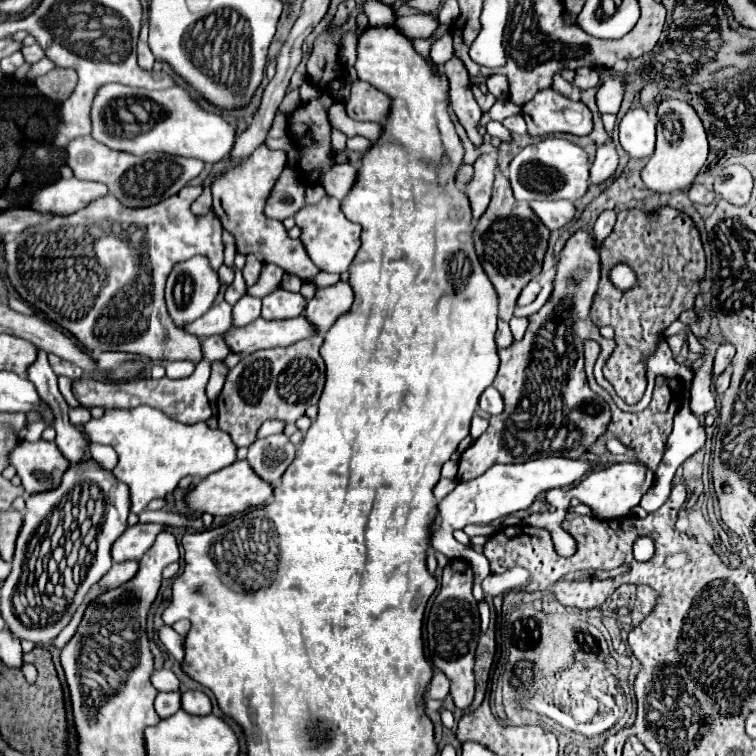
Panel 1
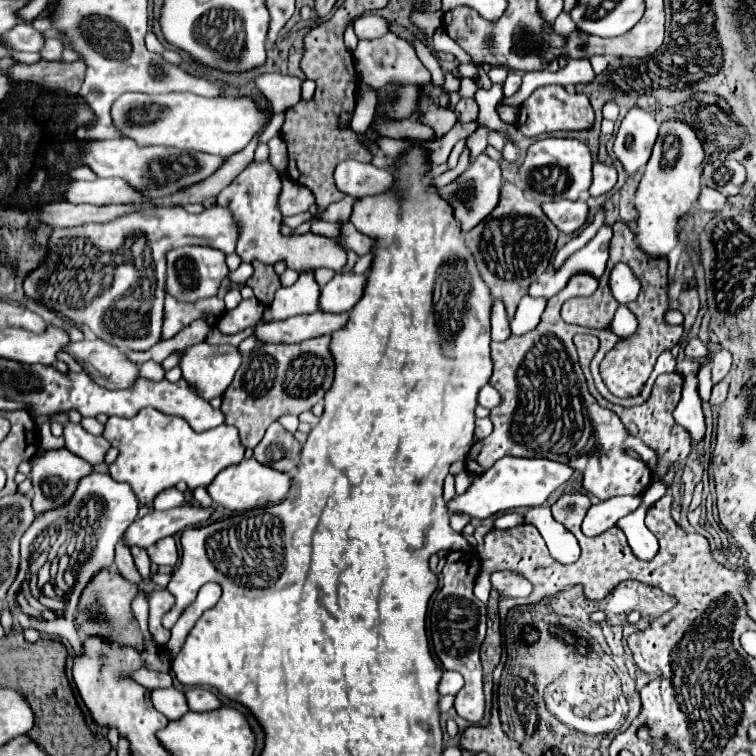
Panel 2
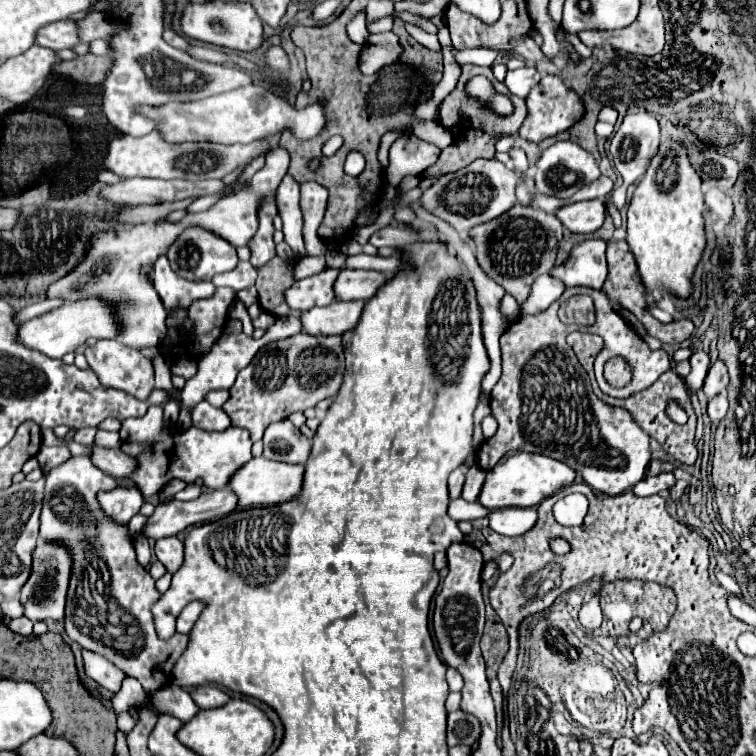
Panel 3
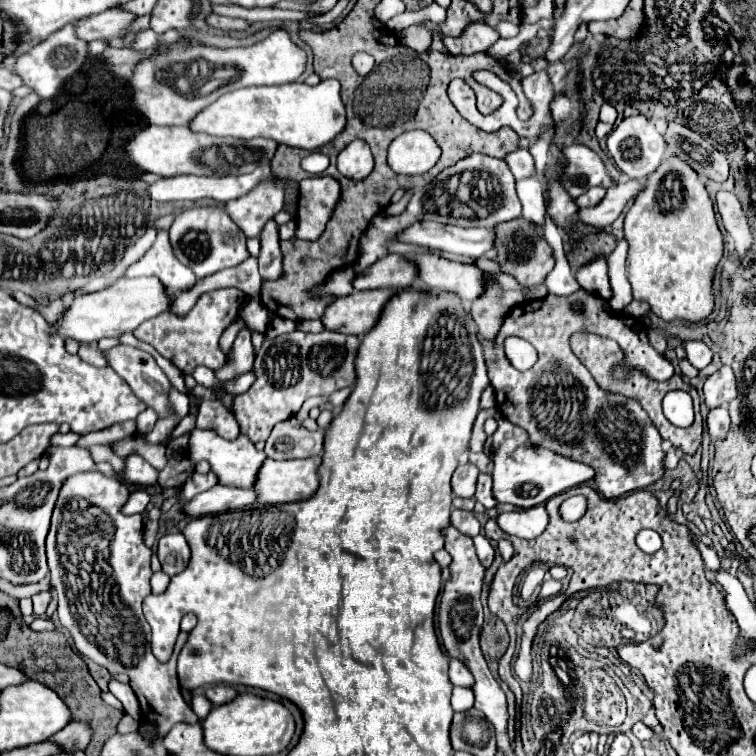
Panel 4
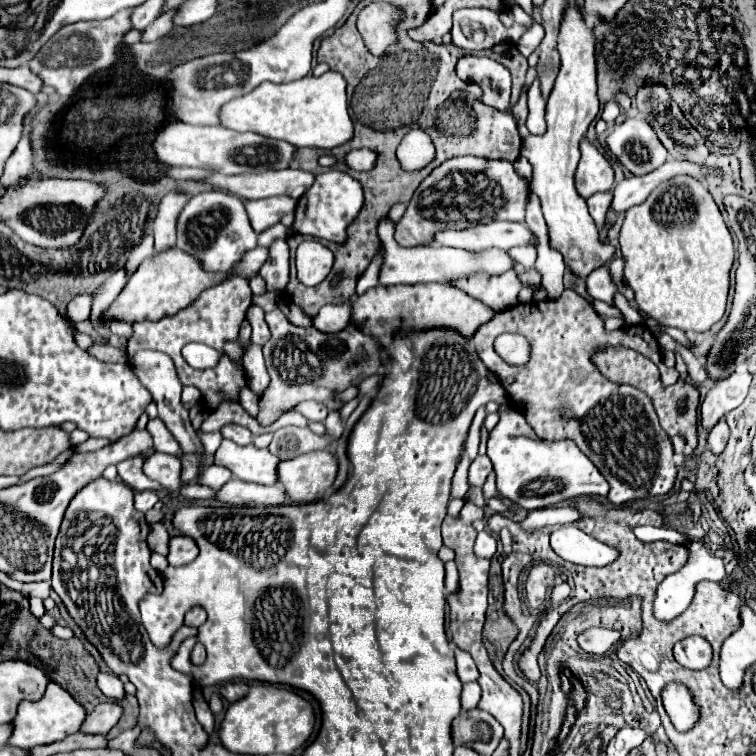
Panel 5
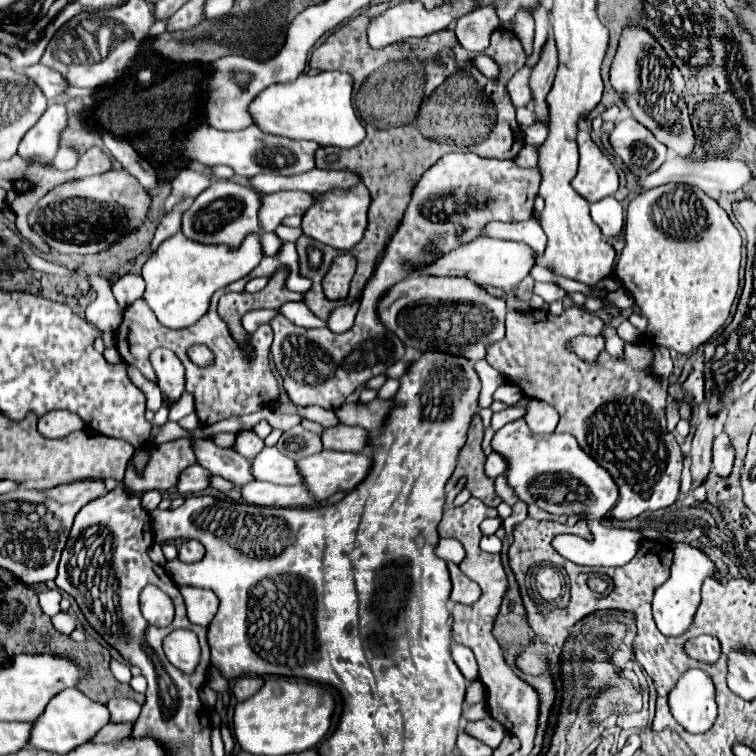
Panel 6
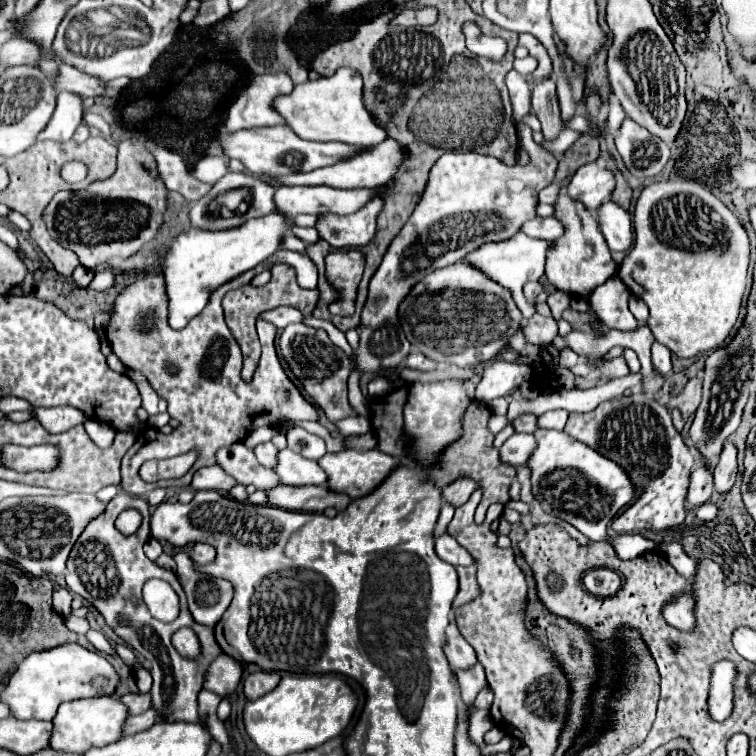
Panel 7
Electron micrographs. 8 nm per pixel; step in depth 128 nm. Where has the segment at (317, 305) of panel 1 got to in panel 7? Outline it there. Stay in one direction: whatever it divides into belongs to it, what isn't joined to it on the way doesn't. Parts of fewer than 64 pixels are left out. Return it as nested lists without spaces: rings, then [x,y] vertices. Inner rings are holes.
[[[516,234],[508,240],[502,242],[490,242],[490,244],[482,244],[480,248],[476,248],[474,252],[470,252],[464,260],[474,266],[476,270],[480,270],[482,274],[486,274],[490,280],[496,280],[500,286],[508,288],[518,310],[522,312],[524,320],[530,320],[536,314],[536,306],[530,304],[522,292],[524,284],[528,280],[538,280],[544,274],[544,260],[546,260],[546,248],[548,242],[544,240],[532,240],[524,234]]]

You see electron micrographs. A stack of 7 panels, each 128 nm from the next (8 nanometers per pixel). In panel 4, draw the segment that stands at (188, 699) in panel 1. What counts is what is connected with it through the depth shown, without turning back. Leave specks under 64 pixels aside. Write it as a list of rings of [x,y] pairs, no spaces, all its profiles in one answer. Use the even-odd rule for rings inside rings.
[[[218,684],[218,686],[210,686],[210,688],[206,688],[204,694],[206,694],[206,698],[208,698],[214,706],[220,706],[220,704],[230,702],[230,700],[236,696],[236,690],[230,688],[230,686]]]

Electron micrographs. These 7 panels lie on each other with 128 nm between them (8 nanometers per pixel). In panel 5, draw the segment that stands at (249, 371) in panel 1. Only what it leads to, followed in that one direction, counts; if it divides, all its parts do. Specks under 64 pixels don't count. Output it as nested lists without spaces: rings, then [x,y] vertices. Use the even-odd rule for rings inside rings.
[[[280,308],[266,314],[266,324],[272,332],[272,338],[264,344],[270,384],[258,402],[260,410],[256,420],[260,426],[274,424],[284,414],[284,410],[288,412],[304,400],[326,402],[336,392],[342,392],[348,386],[376,374],[380,368],[382,344],[372,336],[356,332],[352,326],[340,330],[338,334],[322,334],[312,326],[298,328],[290,324]]]

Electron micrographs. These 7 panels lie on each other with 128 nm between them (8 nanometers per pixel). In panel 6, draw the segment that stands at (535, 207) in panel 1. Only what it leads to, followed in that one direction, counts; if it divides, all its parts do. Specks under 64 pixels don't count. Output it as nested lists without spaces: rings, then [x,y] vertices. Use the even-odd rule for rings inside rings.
[[[672,158],[666,160],[660,170],[648,174],[646,178],[638,180],[638,188],[640,190],[650,190],[656,188],[660,184],[666,182],[684,182],[684,184],[692,184],[692,186],[700,186],[706,194],[716,194],[716,192],[734,192],[738,188],[742,188],[746,182],[750,180],[750,170],[744,162],[740,160],[728,160],[728,158],[716,158],[716,160],[690,160],[690,158]]]

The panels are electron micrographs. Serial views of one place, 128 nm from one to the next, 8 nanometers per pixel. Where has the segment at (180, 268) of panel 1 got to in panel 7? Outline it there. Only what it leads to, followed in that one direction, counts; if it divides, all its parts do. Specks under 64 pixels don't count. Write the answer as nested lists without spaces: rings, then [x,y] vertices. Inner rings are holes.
[[[228,172],[226,176],[222,176],[212,186],[212,190],[206,196],[202,196],[198,202],[192,204],[190,214],[188,214],[190,224],[194,228],[200,228],[200,230],[232,230],[232,228],[238,228],[250,218],[270,214],[274,210],[274,200],[272,200],[274,192],[276,192],[274,186],[270,186],[270,184],[266,184],[266,182],[262,182],[254,176]]]

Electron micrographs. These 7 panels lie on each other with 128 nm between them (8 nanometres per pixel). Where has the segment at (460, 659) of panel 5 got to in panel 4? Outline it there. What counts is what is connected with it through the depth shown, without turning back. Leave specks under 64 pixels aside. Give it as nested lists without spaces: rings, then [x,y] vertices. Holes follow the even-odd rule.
[[[452,658],[450,660],[450,682],[454,684],[454,686],[464,686],[464,688],[470,688],[472,684],[474,684],[474,678],[472,678],[472,674],[470,674],[470,670],[460,662],[460,660],[456,660],[456,658]]]

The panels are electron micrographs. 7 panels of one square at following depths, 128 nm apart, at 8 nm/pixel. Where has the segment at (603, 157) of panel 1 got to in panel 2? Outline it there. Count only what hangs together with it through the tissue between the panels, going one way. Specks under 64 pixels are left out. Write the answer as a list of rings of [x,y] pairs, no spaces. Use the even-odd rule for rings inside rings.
[[[594,162],[594,180],[592,180],[592,186],[590,186],[590,196],[600,196],[600,194],[606,194],[612,190],[612,186],[616,184],[616,178],[618,178],[618,172],[612,164],[604,164],[604,162]]]

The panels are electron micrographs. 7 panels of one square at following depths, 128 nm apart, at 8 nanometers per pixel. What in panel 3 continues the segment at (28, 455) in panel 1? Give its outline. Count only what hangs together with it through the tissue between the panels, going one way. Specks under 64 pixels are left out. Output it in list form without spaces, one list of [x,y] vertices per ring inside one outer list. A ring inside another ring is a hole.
[[[86,456],[70,458],[44,474],[44,504],[40,514],[42,540],[64,542],[72,552],[72,580],[68,590],[64,628],[82,648],[102,654],[128,676],[140,680],[148,694],[170,682],[170,670],[188,644],[186,634],[162,640],[152,622],[152,604],[162,596],[152,576],[136,562],[128,528],[116,528],[100,512],[96,492],[114,488],[116,478],[100,472]],[[106,570],[110,586],[106,592]]]

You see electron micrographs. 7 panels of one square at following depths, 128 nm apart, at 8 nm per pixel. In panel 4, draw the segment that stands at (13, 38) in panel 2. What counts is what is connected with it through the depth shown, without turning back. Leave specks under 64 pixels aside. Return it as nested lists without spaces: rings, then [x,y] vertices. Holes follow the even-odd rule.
[[[106,10],[96,16],[82,18],[74,22],[76,36],[84,42],[88,42],[88,56],[97,58],[100,52],[108,48],[108,45],[100,38],[116,38],[116,34],[126,28],[136,16],[122,12],[122,10]]]

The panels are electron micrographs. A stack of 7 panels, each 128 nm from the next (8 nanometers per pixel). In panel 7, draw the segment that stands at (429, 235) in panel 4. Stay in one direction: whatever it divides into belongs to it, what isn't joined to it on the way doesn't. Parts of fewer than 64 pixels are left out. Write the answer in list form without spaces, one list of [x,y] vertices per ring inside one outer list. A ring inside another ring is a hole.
[[[534,218],[530,222],[526,222],[522,226],[522,230],[526,236],[538,238],[538,240],[556,240],[558,236],[562,236],[562,224],[556,218]]]

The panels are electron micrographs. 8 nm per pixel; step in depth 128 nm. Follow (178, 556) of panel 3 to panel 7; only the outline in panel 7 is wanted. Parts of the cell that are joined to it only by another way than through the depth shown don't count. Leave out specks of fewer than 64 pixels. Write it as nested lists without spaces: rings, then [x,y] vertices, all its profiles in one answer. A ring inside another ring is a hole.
[[[194,544],[190,550],[190,558],[192,562],[196,562],[198,566],[208,564],[212,558],[216,556],[216,550],[210,544]]]

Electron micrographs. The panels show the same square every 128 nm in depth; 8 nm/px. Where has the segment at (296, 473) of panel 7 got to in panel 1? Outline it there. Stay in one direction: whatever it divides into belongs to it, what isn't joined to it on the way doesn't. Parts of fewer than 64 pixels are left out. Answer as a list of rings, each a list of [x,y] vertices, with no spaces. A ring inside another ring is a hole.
[[[136,406],[136,408],[130,408],[130,410],[110,408],[110,410],[104,412],[102,418],[88,420],[82,426],[82,430],[88,436],[88,440],[112,446],[116,450],[118,464],[112,472],[120,482],[128,484],[128,488],[130,488],[130,512],[132,514],[140,514],[142,510],[146,510],[146,504],[150,500],[164,498],[166,494],[170,494],[184,476],[190,474],[190,476],[196,476],[196,478],[204,478],[210,472],[216,472],[224,466],[230,466],[236,460],[236,446],[226,432],[222,432],[218,428],[210,430],[204,422],[182,424],[178,420],[172,420],[164,412],[160,412],[156,408],[148,408],[148,406]]]

